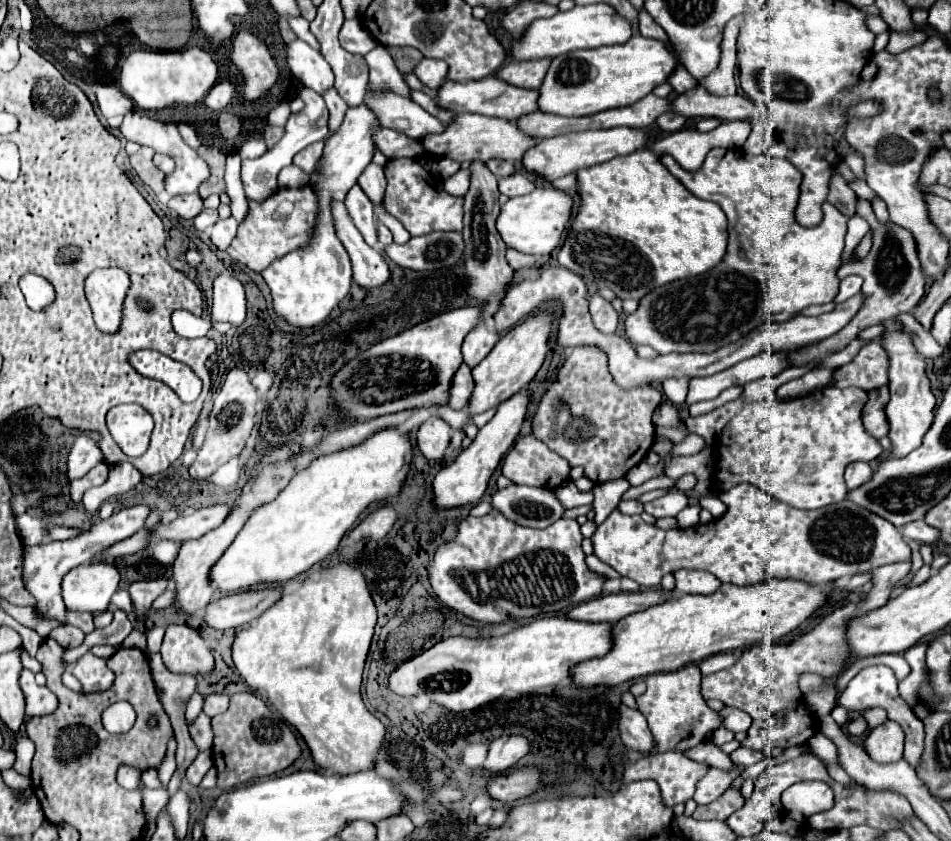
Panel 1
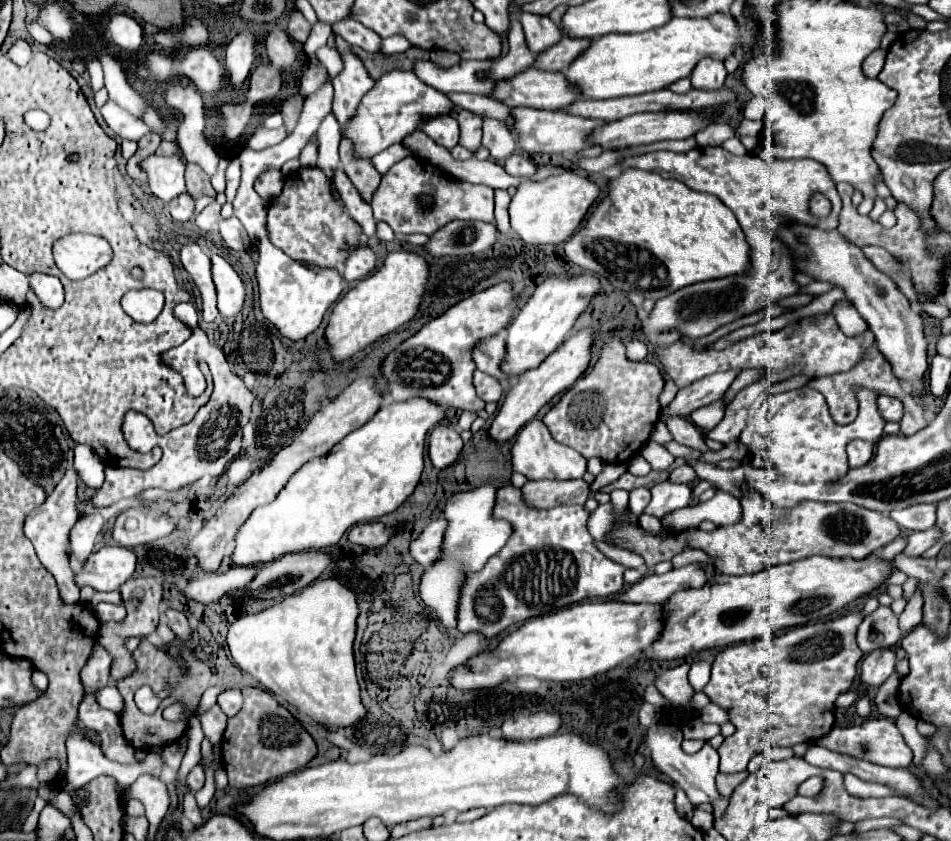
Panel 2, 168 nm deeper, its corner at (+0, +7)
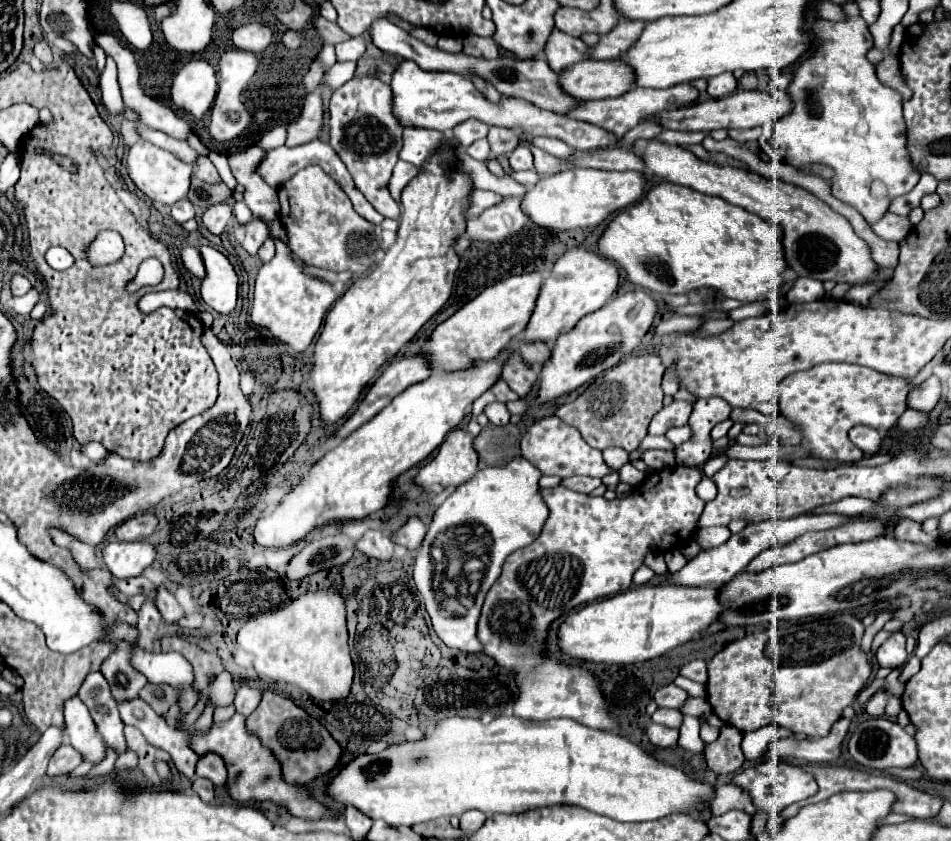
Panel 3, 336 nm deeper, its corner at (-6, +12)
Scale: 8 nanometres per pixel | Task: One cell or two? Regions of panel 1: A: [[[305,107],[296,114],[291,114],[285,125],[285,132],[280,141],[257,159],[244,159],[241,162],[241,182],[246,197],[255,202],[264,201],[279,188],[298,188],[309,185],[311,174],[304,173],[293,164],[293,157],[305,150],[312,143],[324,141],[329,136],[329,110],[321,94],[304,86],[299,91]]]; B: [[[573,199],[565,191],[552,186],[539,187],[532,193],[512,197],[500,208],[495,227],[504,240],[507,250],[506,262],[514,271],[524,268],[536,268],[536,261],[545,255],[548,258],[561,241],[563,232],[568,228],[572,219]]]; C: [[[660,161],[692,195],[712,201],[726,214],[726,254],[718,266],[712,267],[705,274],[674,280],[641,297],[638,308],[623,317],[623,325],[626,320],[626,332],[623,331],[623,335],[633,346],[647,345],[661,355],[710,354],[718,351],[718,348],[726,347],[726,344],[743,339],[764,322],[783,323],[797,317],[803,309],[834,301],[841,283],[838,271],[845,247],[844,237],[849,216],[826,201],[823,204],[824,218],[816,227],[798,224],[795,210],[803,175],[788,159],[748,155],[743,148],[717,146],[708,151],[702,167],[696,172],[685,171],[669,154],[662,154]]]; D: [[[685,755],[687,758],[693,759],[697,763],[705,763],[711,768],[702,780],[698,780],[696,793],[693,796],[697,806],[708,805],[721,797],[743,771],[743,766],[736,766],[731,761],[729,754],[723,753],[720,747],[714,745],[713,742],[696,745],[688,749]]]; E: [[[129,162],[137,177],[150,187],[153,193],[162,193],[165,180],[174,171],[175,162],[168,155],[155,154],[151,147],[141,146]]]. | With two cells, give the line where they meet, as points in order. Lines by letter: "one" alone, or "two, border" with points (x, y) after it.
A: two, border (292, 164), (288, 164), (277, 174), (276, 182), (279, 187)
B: two, border (507, 248), (509, 247), (538, 257)
C: one
D: two, border (737, 766), (731, 771), (722, 770), (714, 766), (710, 767)
E: two, border (154, 153), (152, 157), (153, 162), (166, 176)

